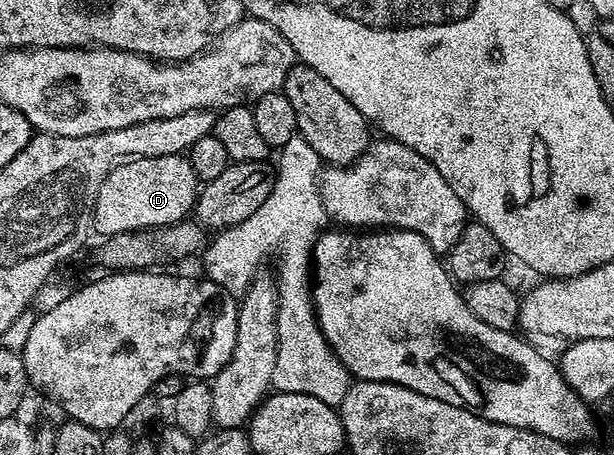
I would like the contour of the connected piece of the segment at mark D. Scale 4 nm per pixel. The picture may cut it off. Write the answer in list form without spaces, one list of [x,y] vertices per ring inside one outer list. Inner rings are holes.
[[[186,156],[133,157],[116,164],[93,202],[93,225],[103,235],[176,225],[195,208],[197,178]]]

